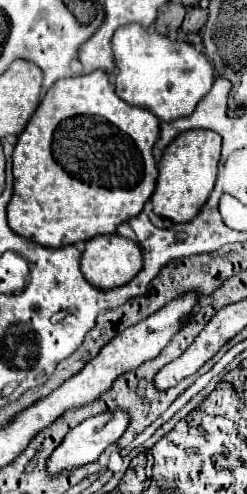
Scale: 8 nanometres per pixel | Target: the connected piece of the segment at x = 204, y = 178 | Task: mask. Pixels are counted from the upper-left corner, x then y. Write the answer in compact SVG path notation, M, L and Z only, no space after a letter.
M197 128L197 130L187 130L179 134L177 140L173 140L163 150L163 156L159 162L157 188L151 196L153 212L173 222L193 220L213 190L219 156L221 156L221 136L217 132Z

